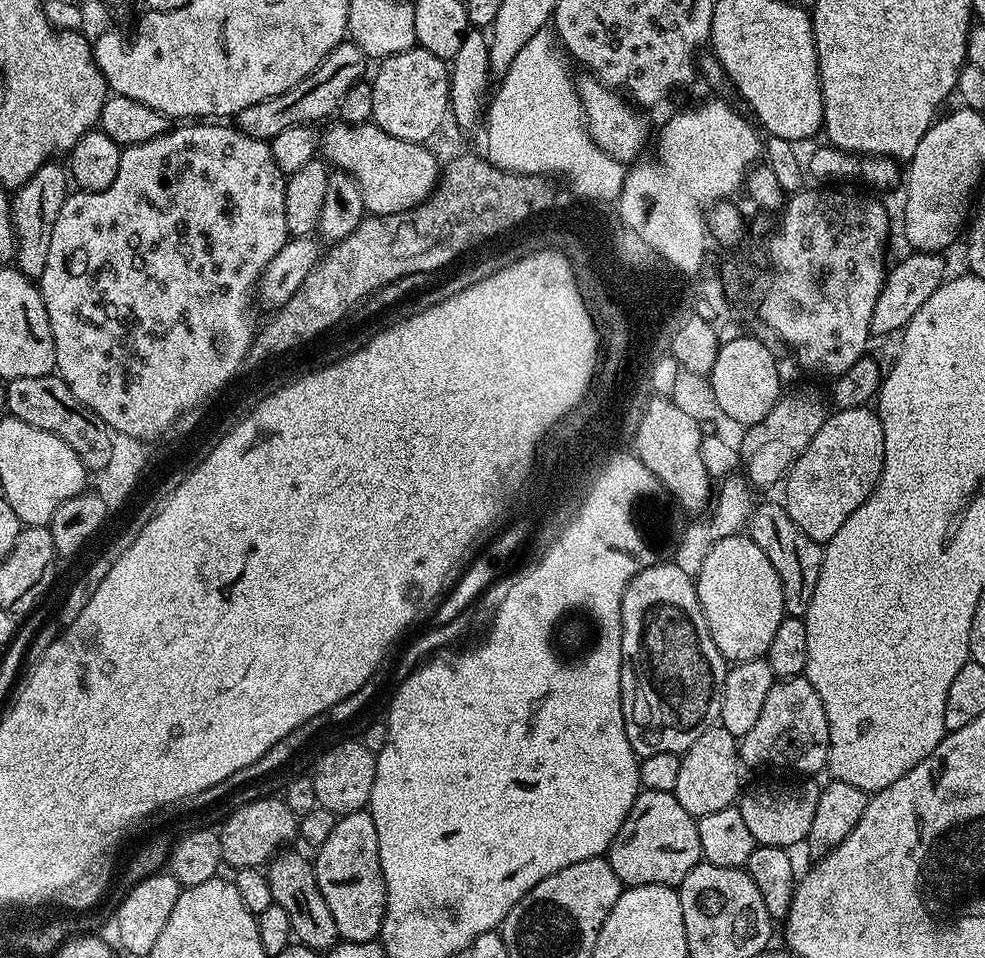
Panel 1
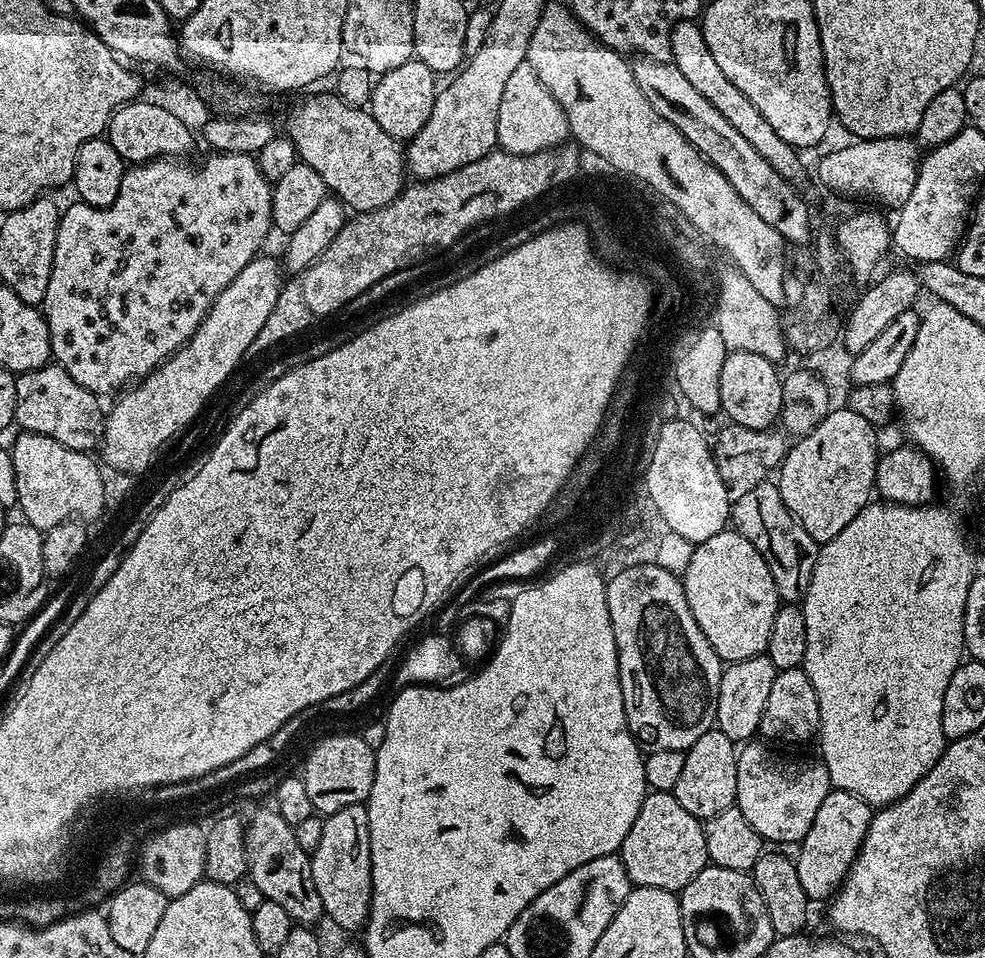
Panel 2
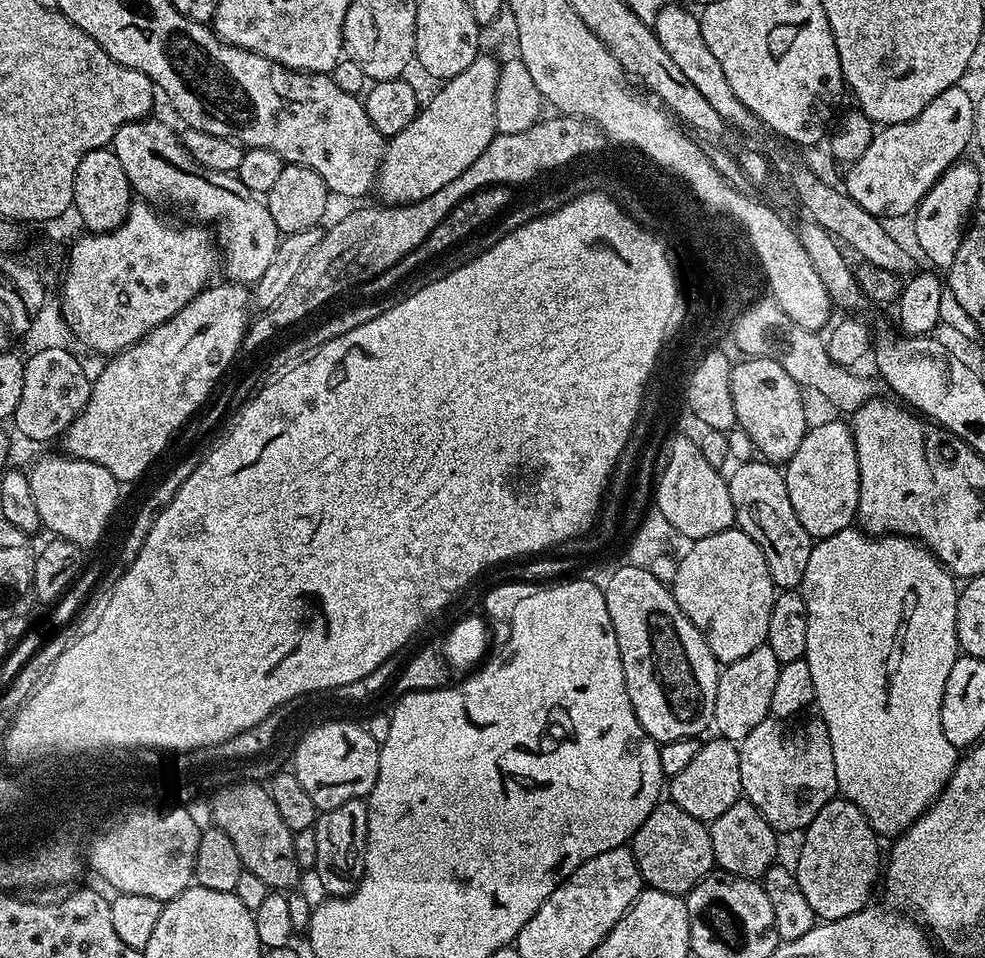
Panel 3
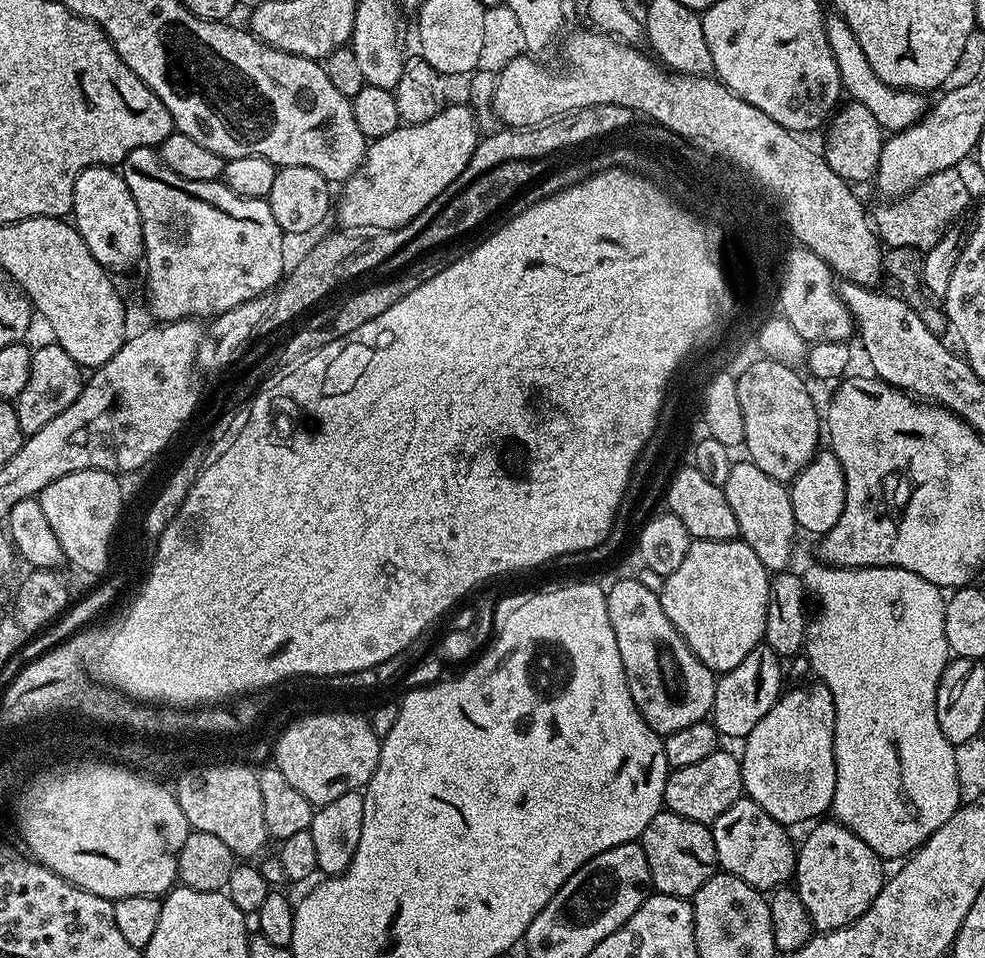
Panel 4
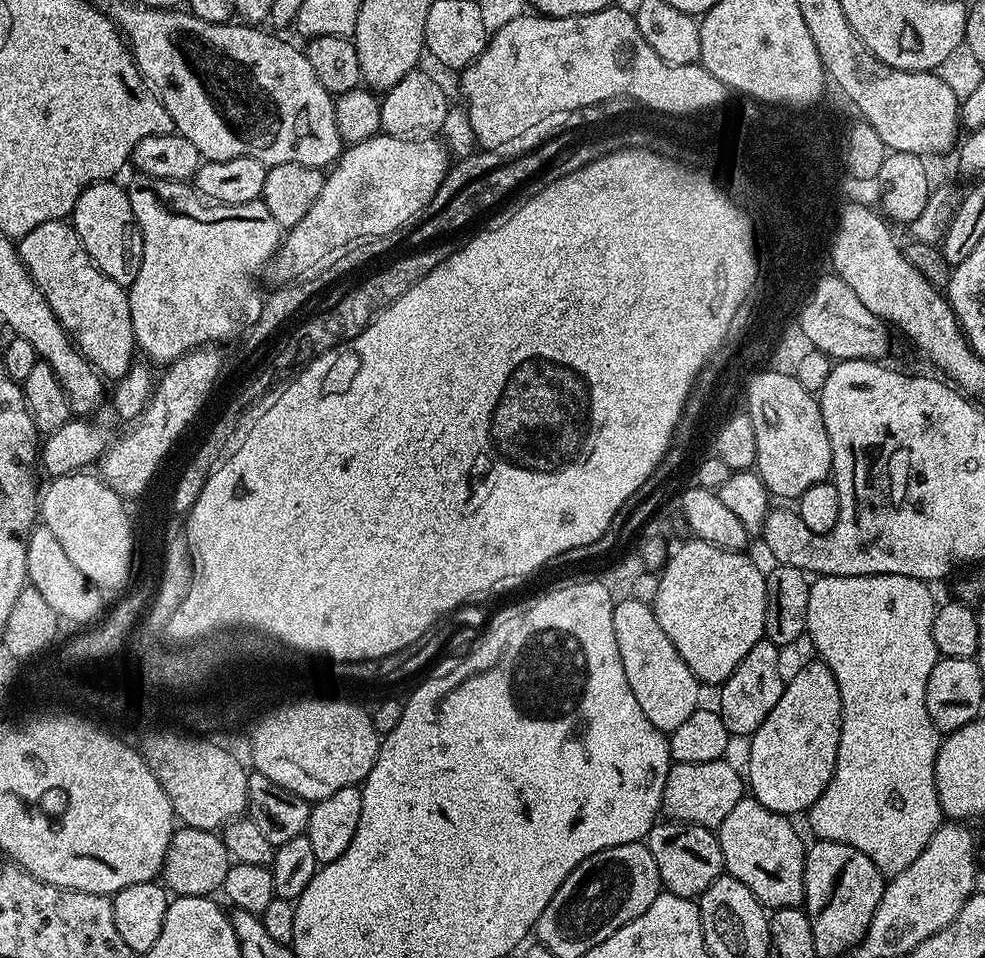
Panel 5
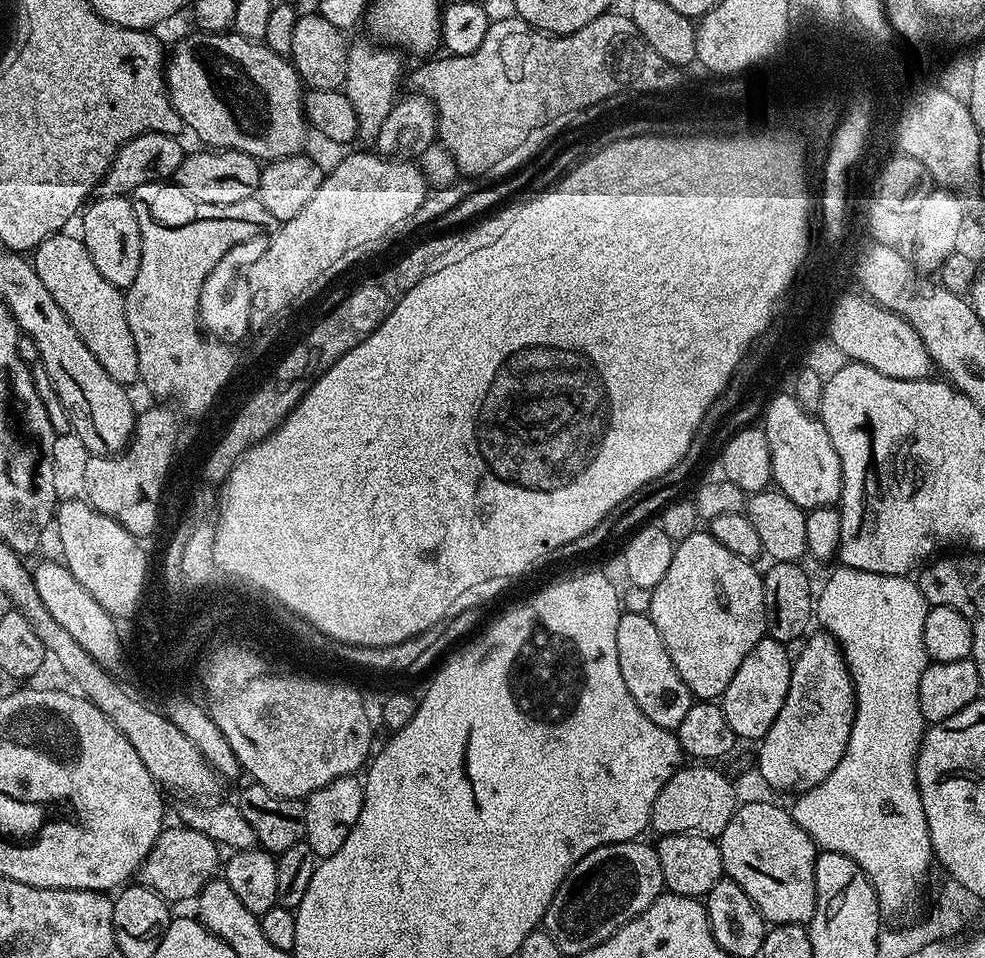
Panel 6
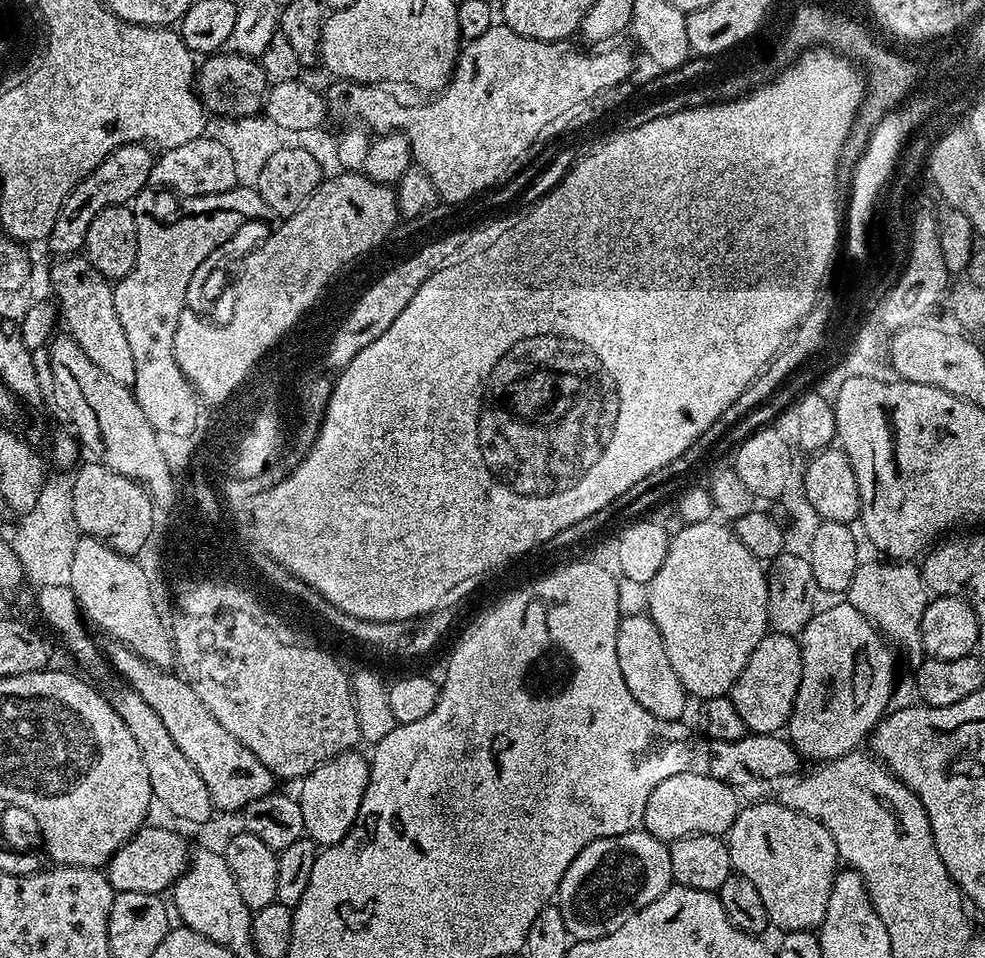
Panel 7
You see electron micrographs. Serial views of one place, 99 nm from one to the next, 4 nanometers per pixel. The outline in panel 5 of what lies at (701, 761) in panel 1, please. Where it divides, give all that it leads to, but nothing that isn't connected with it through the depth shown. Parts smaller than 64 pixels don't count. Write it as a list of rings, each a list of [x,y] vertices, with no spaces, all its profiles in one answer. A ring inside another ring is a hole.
[[[727,759],[697,764],[673,763],[668,769],[666,786],[660,803],[663,815],[670,820],[681,820],[703,828],[719,829],[721,822],[746,796],[746,780],[736,773]]]

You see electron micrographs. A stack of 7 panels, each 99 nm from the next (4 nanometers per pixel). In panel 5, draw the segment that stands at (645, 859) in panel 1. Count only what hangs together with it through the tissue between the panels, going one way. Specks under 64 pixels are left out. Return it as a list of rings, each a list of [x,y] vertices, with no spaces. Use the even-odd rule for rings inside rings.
[[[664,818],[653,823],[646,843],[654,862],[658,862],[661,885],[675,896],[699,898],[724,872],[720,838],[711,828]]]

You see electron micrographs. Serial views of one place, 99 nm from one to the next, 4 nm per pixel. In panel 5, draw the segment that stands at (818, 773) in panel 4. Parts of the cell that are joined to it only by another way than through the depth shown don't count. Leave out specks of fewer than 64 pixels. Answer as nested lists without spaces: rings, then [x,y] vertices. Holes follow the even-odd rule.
[[[823,662],[815,663],[808,664],[805,668],[798,669],[792,677],[787,677],[782,698],[778,698],[774,710],[766,714],[766,722],[762,722],[762,726],[758,726],[758,730],[752,733],[752,745],[748,748],[746,784],[750,789],[751,799],[766,806],[766,810],[774,810],[789,818],[795,817],[795,812],[807,813],[814,802],[818,802],[832,780],[838,758],[842,698],[838,694],[838,682],[834,674],[830,674]]]

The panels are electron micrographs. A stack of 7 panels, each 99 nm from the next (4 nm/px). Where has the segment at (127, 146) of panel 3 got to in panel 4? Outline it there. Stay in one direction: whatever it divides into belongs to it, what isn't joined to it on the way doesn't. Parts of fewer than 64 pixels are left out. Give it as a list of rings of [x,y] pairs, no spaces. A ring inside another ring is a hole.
[[[155,147],[130,150],[130,154],[126,154],[122,165],[122,175],[126,186],[130,186],[130,194],[134,194],[134,203],[137,204],[138,214],[142,218],[144,235],[142,269],[144,268],[145,274],[148,275],[148,308],[152,311],[153,321],[190,320],[201,318],[200,316],[215,318],[234,306],[242,306],[242,302],[250,302],[250,298],[271,293],[281,283],[286,272],[286,264],[284,268],[286,234],[280,229],[278,222],[274,222],[274,214],[270,214],[267,199],[242,198],[242,194],[234,194],[234,190],[230,190],[230,186],[226,186],[223,179],[194,182],[190,178],[182,178],[182,174],[174,174],[174,170],[170,170],[170,166],[162,162],[160,153]]]

